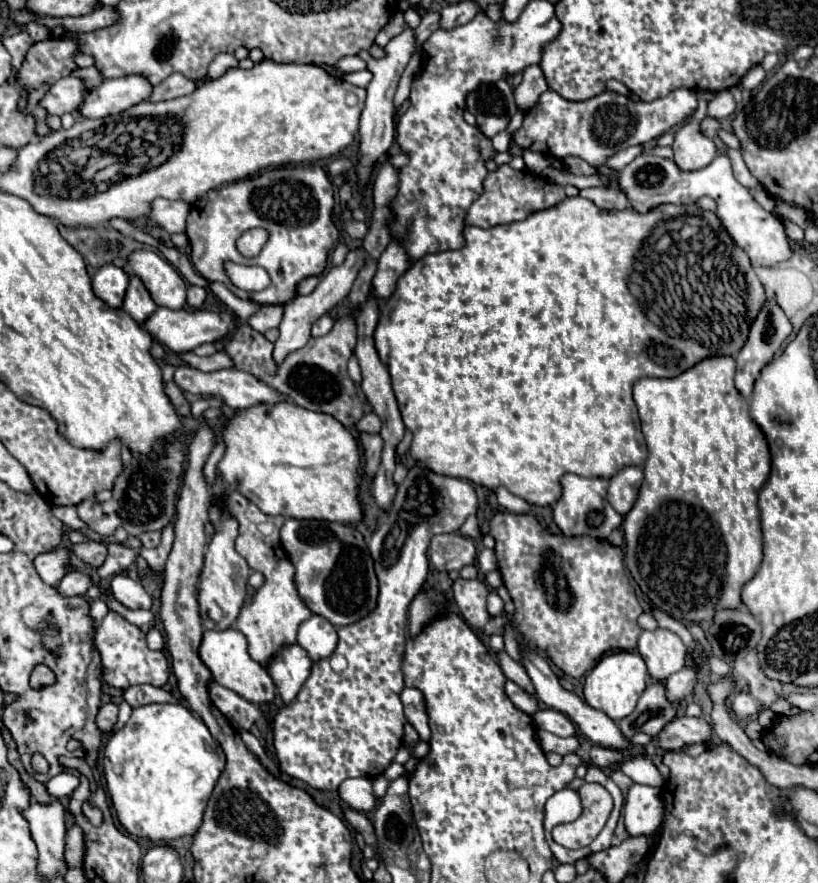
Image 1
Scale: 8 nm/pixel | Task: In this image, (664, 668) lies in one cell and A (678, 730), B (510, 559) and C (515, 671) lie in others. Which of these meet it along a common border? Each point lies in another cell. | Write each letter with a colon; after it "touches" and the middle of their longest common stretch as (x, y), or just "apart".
A: apart
B: touches (637, 639)
C: apart

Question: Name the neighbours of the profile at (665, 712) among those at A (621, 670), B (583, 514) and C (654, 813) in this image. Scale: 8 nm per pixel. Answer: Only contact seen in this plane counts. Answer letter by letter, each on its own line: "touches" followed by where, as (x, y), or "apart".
A: touches (636, 703)
B: apart
C: apart

